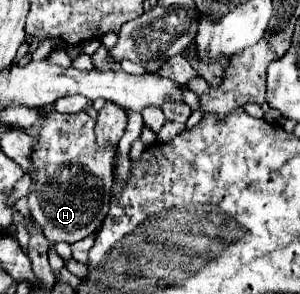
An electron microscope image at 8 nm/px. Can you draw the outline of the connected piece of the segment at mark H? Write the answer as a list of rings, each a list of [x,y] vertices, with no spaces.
[[[48,111],[40,123],[40,143],[32,155],[36,189],[28,195],[32,219],[44,227],[48,241],[74,243],[100,229],[110,203],[116,145],[96,145],[96,123],[88,113],[60,115]]]

